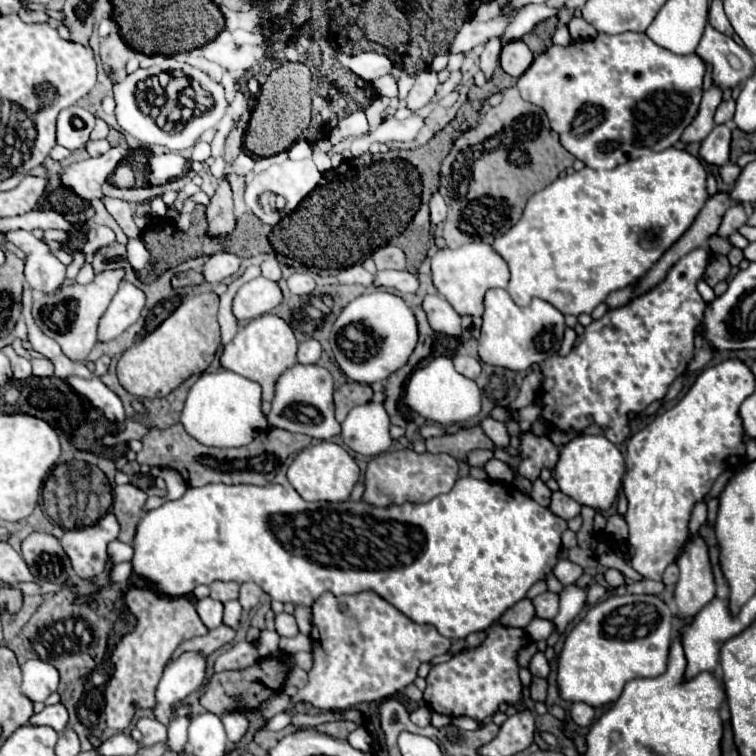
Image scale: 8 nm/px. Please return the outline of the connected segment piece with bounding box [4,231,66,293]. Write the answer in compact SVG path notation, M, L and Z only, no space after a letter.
M12 231L4 233L10 243L24 251L24 275L30 283L30 289L42 293L56 293L66 279L66 265L62 265L50 247L36 239L30 231Z

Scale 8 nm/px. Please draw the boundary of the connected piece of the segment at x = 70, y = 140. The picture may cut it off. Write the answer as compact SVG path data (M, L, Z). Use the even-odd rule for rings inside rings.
M72 105L70 109L64 109L58 115L56 143L66 147L68 151L82 149L90 139L92 127L94 127L94 115L84 107Z

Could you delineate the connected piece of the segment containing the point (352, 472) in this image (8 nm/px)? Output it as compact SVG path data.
M320 441L302 449L288 467L288 481L304 501L346 501L360 477L356 461L334 441Z

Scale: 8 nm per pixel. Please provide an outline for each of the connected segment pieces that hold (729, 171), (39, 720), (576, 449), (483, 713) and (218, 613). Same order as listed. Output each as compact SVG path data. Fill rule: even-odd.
M726 163L726 165L720 167L720 177L722 177L722 181L724 181L728 187L734 185L738 173L740 173L740 167L734 165L734 163Z
M62 703L44 707L44 711L34 713L30 717L30 721L28 721L28 725L48 725L54 731L64 731L66 723L68 723L68 713L66 713L66 709L64 709Z
M578 435L560 449L558 463L552 469L552 477L558 481L560 491L578 501L580 505L590 505L604 511L610 509L614 499L618 497L624 471L626 467L622 453L604 435Z
M492 625L488 629L486 641L464 653L454 655L446 663L432 665L426 677L424 701L426 705L442 715L458 717L466 715L472 719L486 719L488 715L498 711L500 703L518 703L522 695L522 683L518 677L516 653L528 643L528 637L522 629Z
M204 597L196 603L196 611L208 629L216 629L218 625L222 625L222 609L222 603L210 597Z

